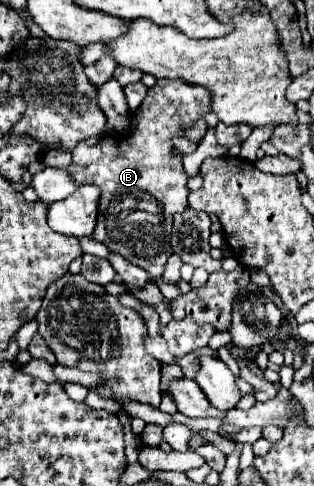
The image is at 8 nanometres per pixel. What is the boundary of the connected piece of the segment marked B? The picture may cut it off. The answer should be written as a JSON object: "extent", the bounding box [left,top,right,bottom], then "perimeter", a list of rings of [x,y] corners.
{"extent":[68,79,212,279],"perimeter":[[[158,79],[158,83],[148,89],[142,107],[134,113],[128,133],[92,137],[80,141],[72,151],[74,157],[68,167],[72,177],[102,189],[100,215],[92,237],[148,271],[150,279],[164,273],[164,265],[172,255],[172,215],[188,207],[188,175],[182,167],[182,159],[172,153],[172,137],[182,135],[182,125],[192,125],[204,117],[210,111],[210,103],[212,93],[204,87]]]}

